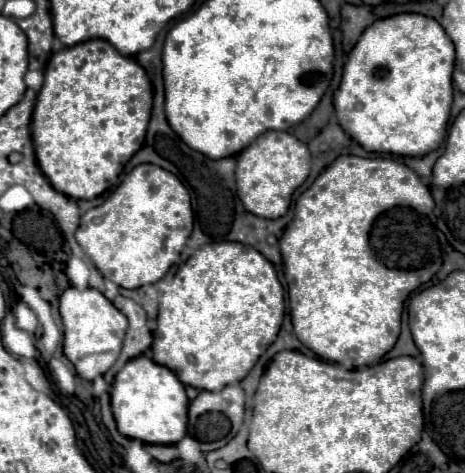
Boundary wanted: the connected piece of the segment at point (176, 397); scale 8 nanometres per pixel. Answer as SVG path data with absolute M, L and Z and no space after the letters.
M147 356L129 360L117 374L111 388L111 408L123 436L145 444L177 444L187 434L189 398L177 374Z

